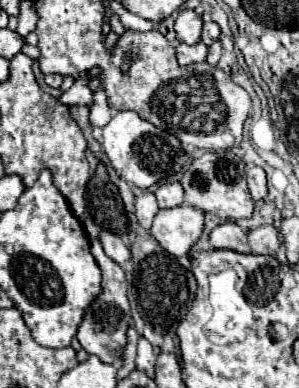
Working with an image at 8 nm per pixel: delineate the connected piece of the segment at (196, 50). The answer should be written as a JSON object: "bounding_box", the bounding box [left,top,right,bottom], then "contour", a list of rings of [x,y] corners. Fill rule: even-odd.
{"bounding_box":[177,41,207,67],"contour":[[[199,41],[197,45],[181,43],[177,47],[177,61],[179,61],[181,67],[193,65],[193,63],[203,63],[205,57],[207,57],[207,45],[203,41]]]}

